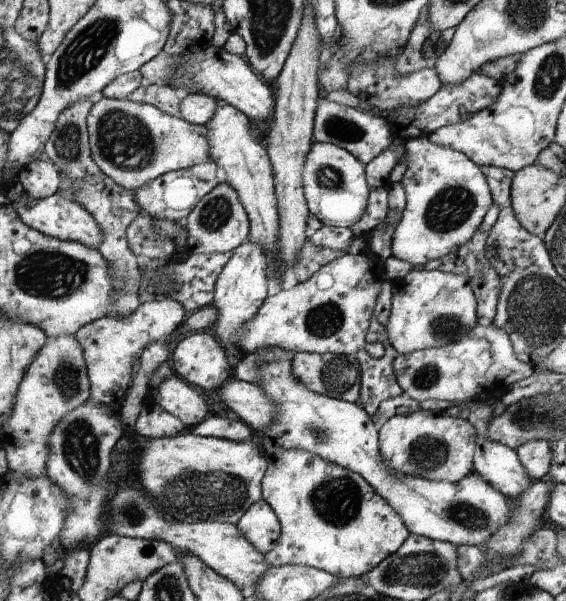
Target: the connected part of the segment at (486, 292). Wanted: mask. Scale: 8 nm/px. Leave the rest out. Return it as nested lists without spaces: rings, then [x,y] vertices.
[[[492,202],[490,210],[487,211],[483,222],[479,225],[479,230],[473,236],[473,240],[462,246],[457,252],[451,252],[450,255],[444,256],[443,258],[432,260],[424,265],[427,270],[442,270],[448,273],[466,273],[466,276],[471,280],[476,299],[478,300],[478,316],[480,322],[486,323],[491,322],[495,315],[495,308],[497,305],[497,294],[499,294],[499,276],[497,272],[493,270],[491,262],[487,260],[484,255],[484,246],[487,235],[489,234],[490,228],[493,226],[497,218],[497,206]]]

